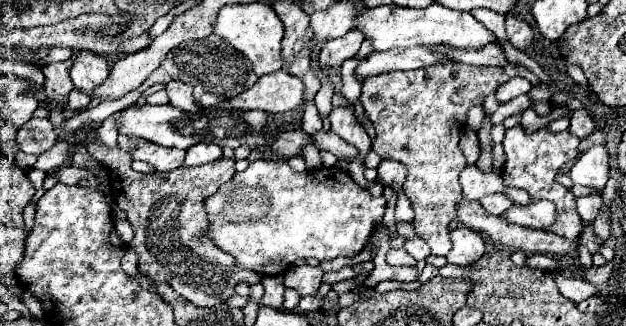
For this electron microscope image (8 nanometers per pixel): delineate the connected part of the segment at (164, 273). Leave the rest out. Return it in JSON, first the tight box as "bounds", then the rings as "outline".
{"bounds":[85,135,261,307],"outline":[[[91,135],[85,143],[89,154],[109,171],[109,187],[115,203],[127,213],[127,221],[135,231],[129,247],[139,253],[139,267],[145,275],[169,283],[181,297],[199,307],[225,303],[233,295],[233,287],[241,281],[249,285],[261,283],[259,273],[237,269],[235,259],[203,235],[209,225],[203,201],[235,175],[235,159],[221,157],[203,167],[179,167],[169,173],[145,175],[129,167],[131,157],[119,151],[118,146],[107,149],[99,145],[96,135]]]}

